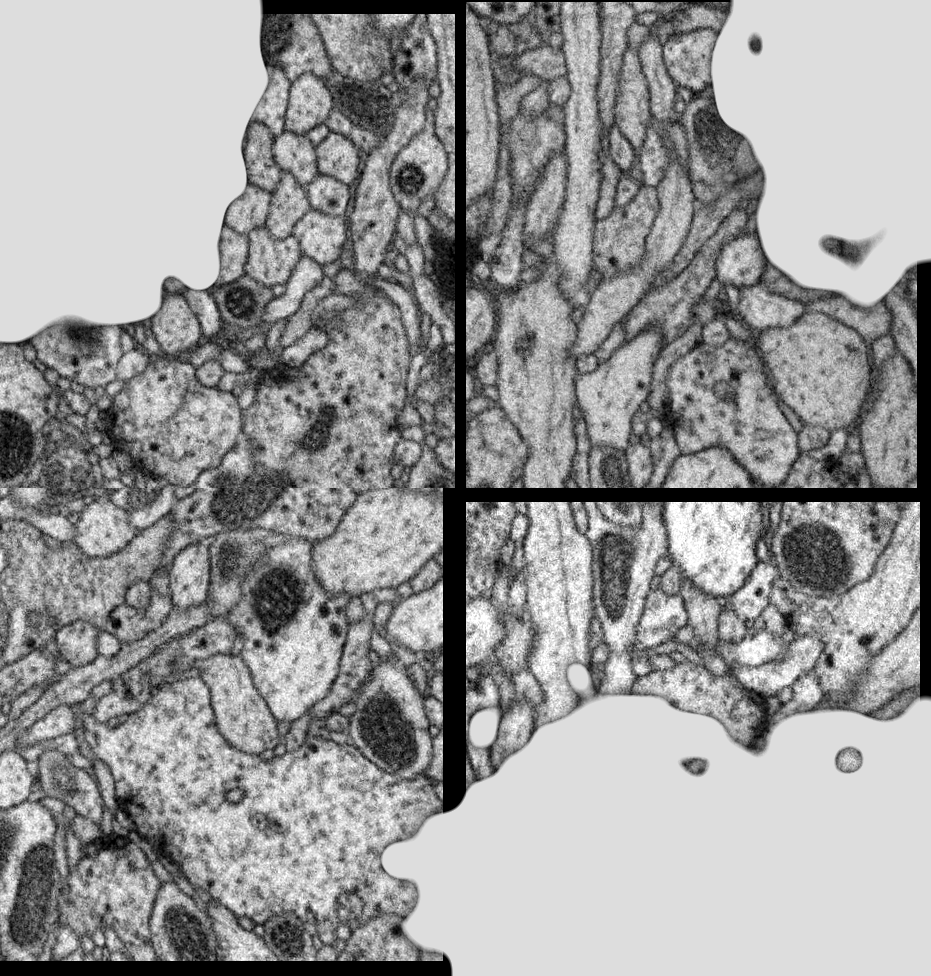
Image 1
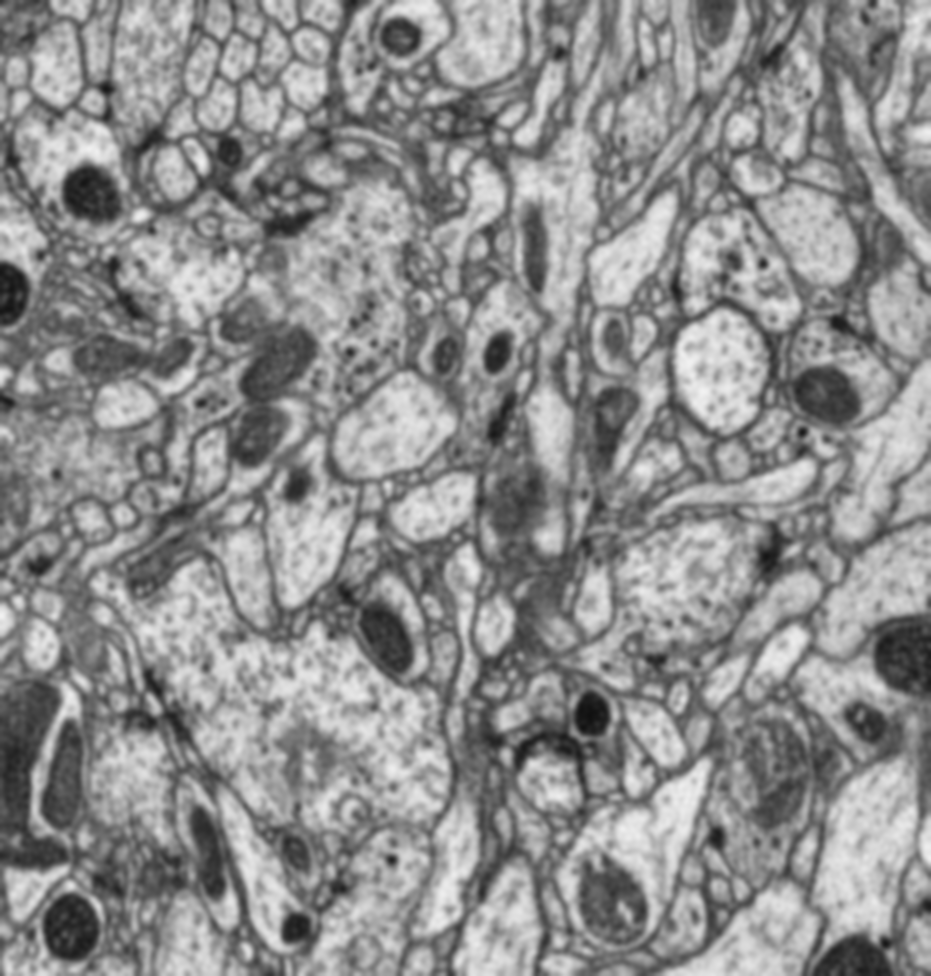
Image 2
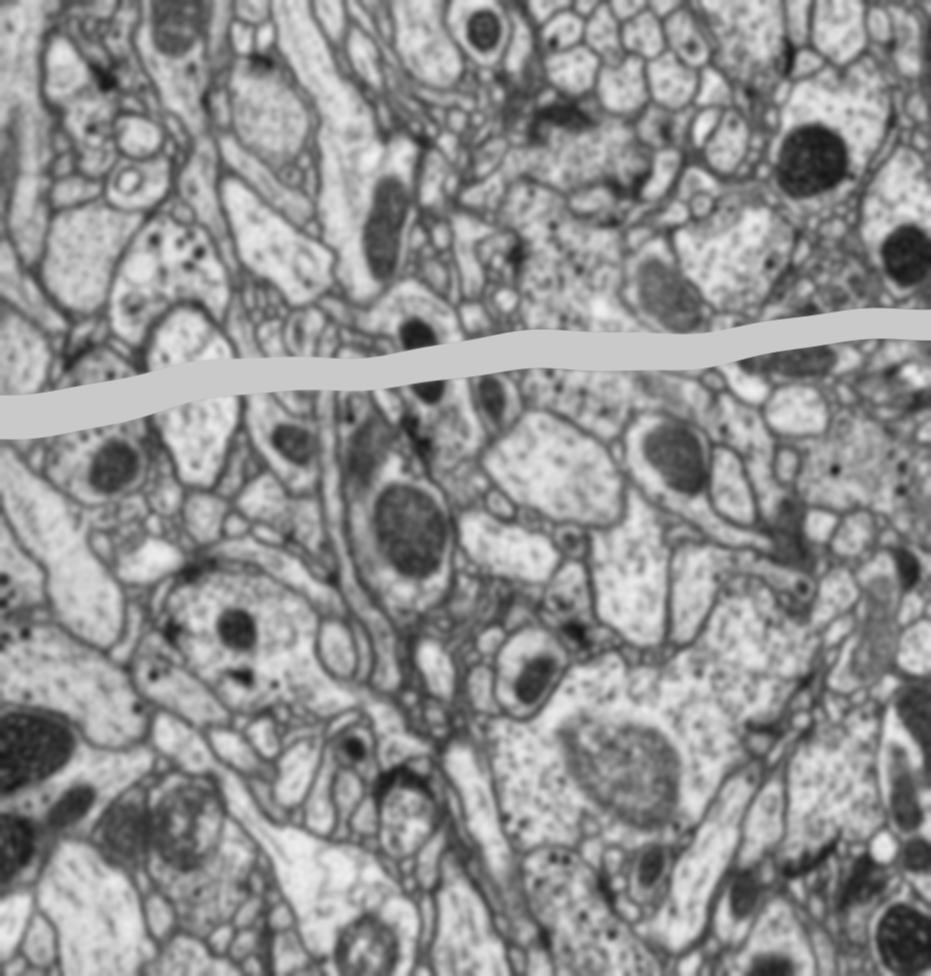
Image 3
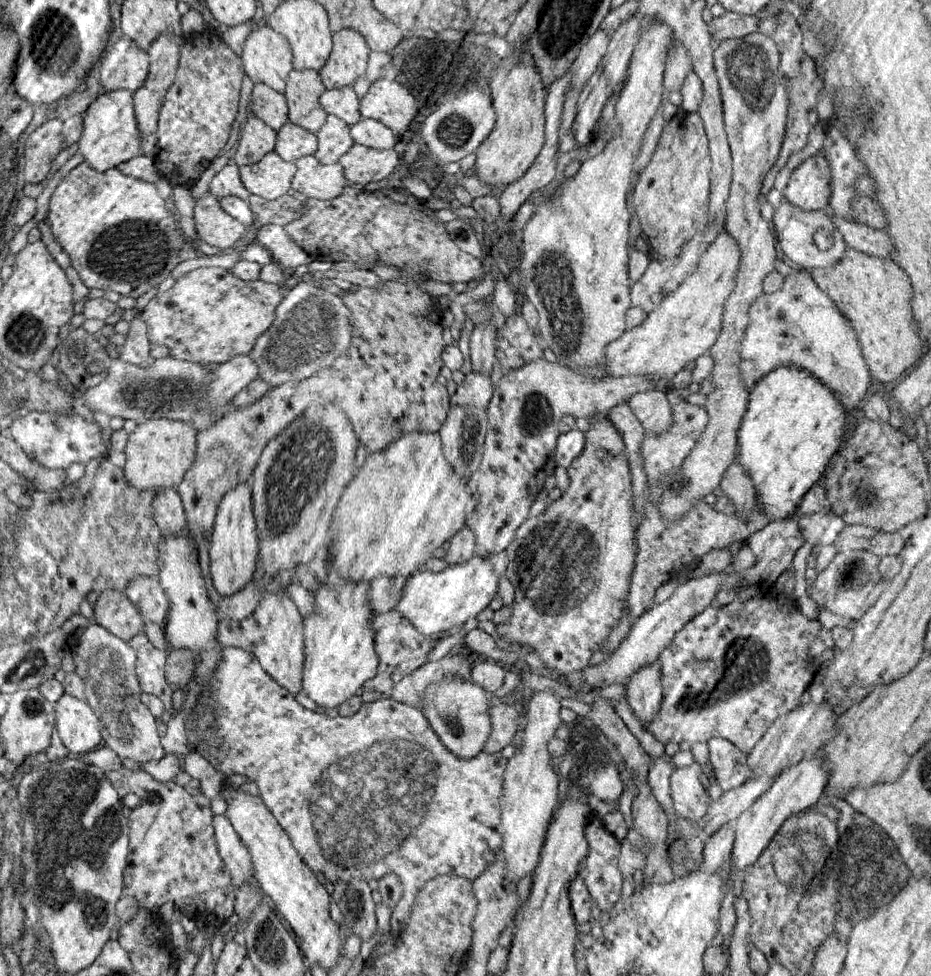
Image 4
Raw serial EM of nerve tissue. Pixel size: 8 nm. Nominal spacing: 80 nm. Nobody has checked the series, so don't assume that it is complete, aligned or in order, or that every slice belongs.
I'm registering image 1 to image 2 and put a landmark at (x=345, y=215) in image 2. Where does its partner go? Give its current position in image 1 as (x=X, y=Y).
(x=344, y=367)

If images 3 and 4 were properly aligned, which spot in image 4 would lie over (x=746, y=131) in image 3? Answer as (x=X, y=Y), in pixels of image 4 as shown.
(x=197, y=221)

